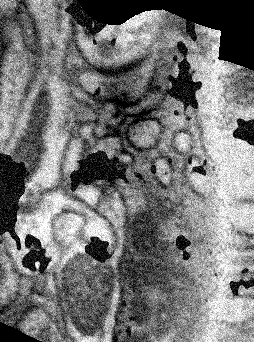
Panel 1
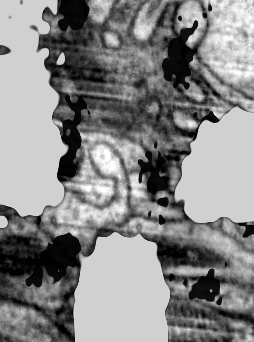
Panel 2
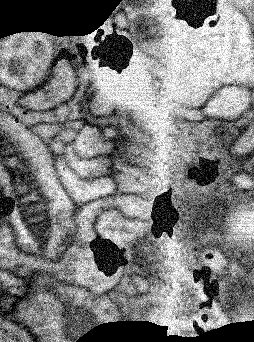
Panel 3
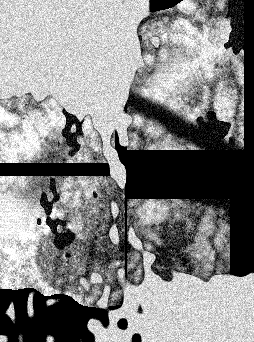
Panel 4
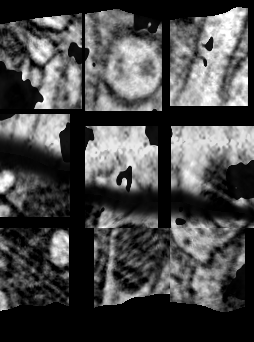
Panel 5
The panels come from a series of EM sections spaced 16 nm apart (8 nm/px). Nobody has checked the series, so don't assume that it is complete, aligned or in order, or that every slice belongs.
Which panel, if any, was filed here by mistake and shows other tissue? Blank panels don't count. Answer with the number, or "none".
4

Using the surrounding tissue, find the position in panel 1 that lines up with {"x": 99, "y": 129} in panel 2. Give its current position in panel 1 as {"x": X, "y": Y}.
{"x": 125, "y": 249}

